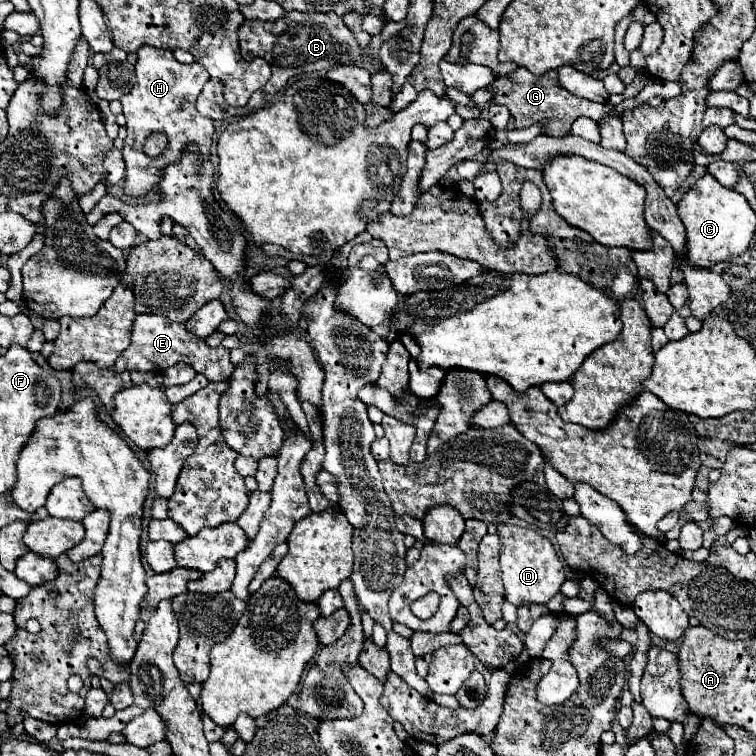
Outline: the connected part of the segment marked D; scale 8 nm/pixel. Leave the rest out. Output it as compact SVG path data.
M498 525L500 545L500 565L502 565L502 581L506 587L506 601L512 605L524 603L540 603L546 605L566 581L566 567L560 561L554 545L536 533L534 529L518 527L518 525Z

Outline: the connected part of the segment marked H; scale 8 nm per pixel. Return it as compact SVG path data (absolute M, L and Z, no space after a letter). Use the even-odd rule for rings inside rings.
M144 45L138 49L138 61L136 61L136 83L128 95L120 99L124 107L126 117L126 129L128 137L124 141L124 161L126 161L126 181L124 189L128 195L146 195L148 191L158 191L160 171L176 163L186 147L186 143L196 143L200 153L208 157L212 153L212 135L214 135L214 123L208 117L202 117L196 111L196 99L202 93L204 85L208 83L206 69L194 61L190 65L184 65L174 59L172 51ZM150 133L166 133L170 145L166 147L166 153L162 153L158 159L146 157L142 153L142 145Z

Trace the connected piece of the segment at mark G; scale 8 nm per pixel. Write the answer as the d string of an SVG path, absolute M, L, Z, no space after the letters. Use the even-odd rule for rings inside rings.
M518 67L516 75L506 75L500 77L494 85L488 87L492 93L492 101L506 105L508 111L512 113L514 125L532 125L532 123L542 123L542 131L544 135L556 135L556 137L564 137L570 133L572 123L578 117L590 117L596 123L608 113L606 105L602 103L594 103L594 101L586 101L582 97L574 97L570 91L566 91L560 81L558 81L558 73L550 71L544 75L534 75L522 67Z

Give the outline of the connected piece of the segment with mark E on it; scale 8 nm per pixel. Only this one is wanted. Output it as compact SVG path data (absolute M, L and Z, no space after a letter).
M136 315L134 327L132 327L132 343L130 347L118 357L114 363L114 371L164 371L176 363L188 363L192 365L200 375L206 375L210 381L228 381L234 365L230 361L230 349L218 345L208 347L208 343L200 337L192 337L192 333L186 329L184 323L172 323L168 317L162 315Z

